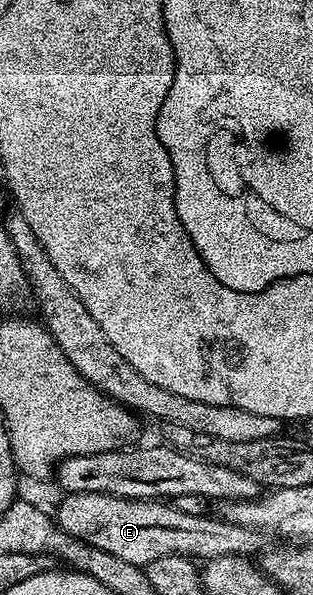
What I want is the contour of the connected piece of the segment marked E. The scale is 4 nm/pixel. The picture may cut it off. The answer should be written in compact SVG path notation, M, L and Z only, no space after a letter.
M87 491L86 493L68 493L63 496L64 500L61 501L60 504L57 505L56 511L54 510L54 518L56 520L56 525L59 530L66 532L70 537L74 537L78 541L82 541L83 543L87 543L89 547L97 547L98 549L102 549L106 553L110 553L114 557L118 557L122 561L130 561L131 564L134 564L136 567L145 568L149 564L153 563L160 557L170 556L170 555L187 555L192 559L199 559L200 557L202 561L207 561L210 559L214 559L219 557L220 555L227 554L239 554L241 556L249 556L253 554L252 550L252 539L248 539L250 534L252 533L249 530L243 530L243 528L234 526L227 521L223 521L221 519L212 519L210 515L194 515L194 514L186 514L182 513L178 510L174 505L168 504L164 501L159 500L142 500L142 499L120 499L116 495L99 495L98 493L90 493Z

